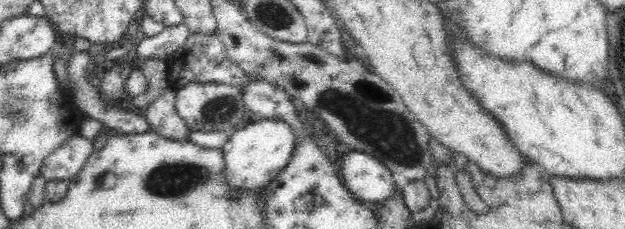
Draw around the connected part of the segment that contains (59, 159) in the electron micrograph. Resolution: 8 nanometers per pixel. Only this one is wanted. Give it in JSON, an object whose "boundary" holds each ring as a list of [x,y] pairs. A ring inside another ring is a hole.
{"boundary":[[[80,134],[67,139],[43,162],[40,174],[46,182],[70,181],[93,154],[93,142]]]}

